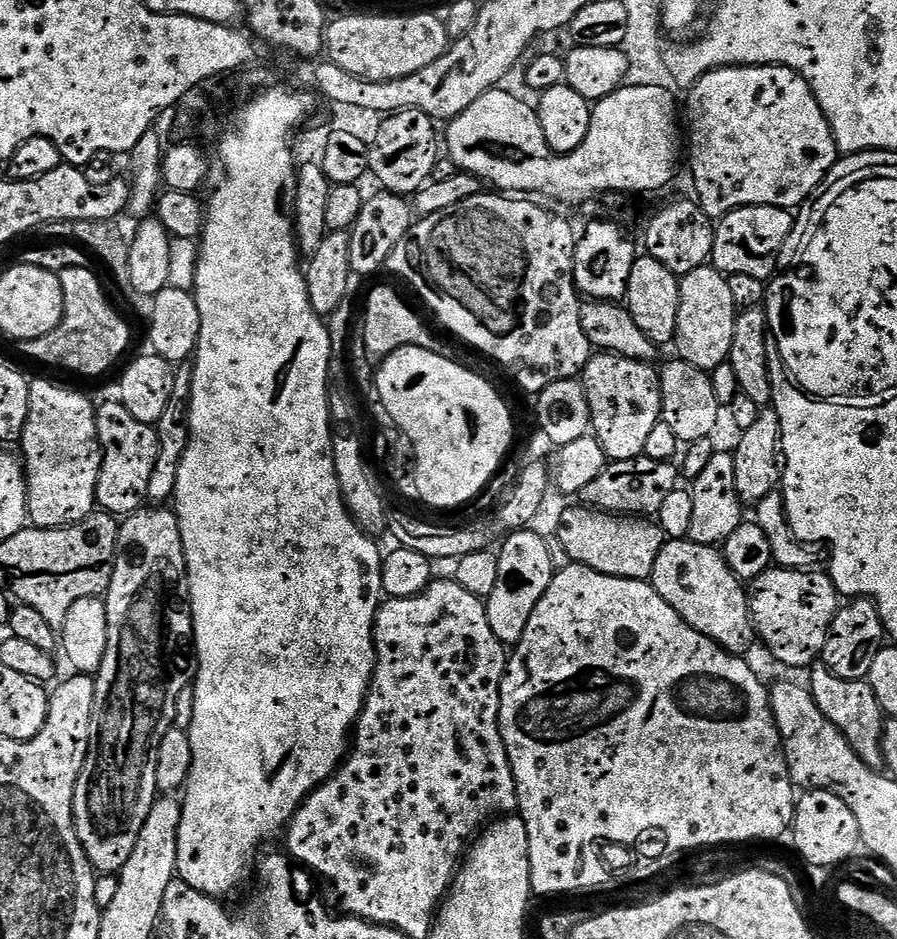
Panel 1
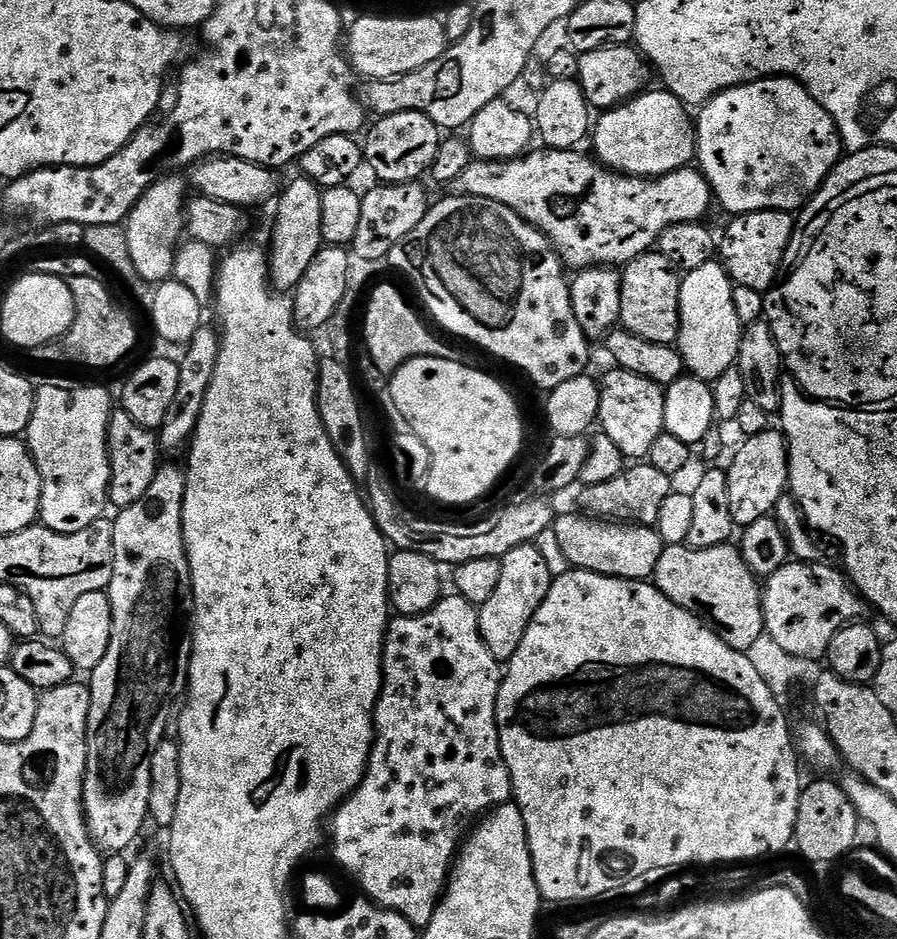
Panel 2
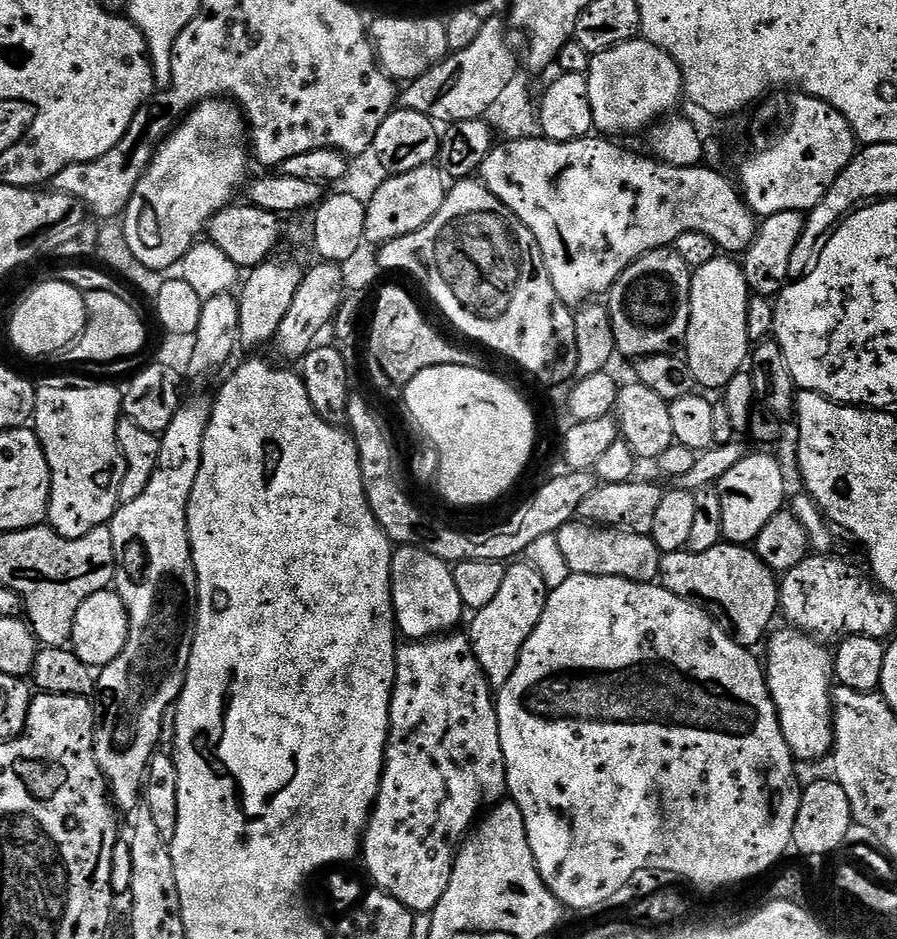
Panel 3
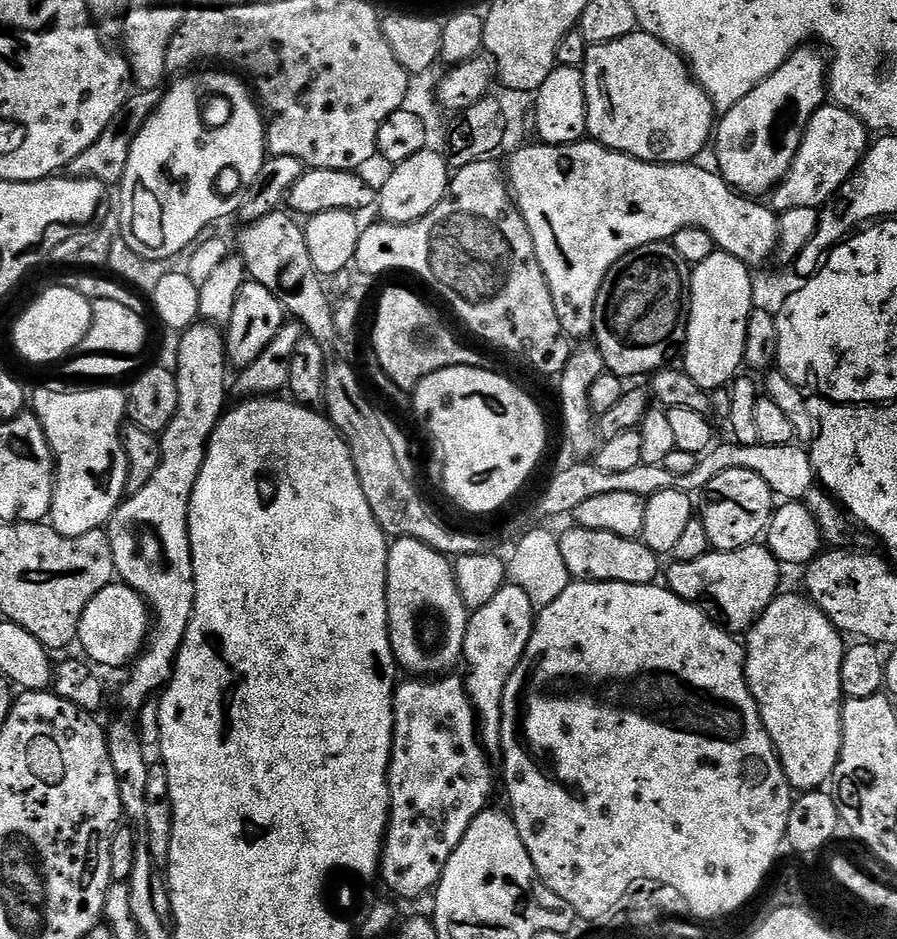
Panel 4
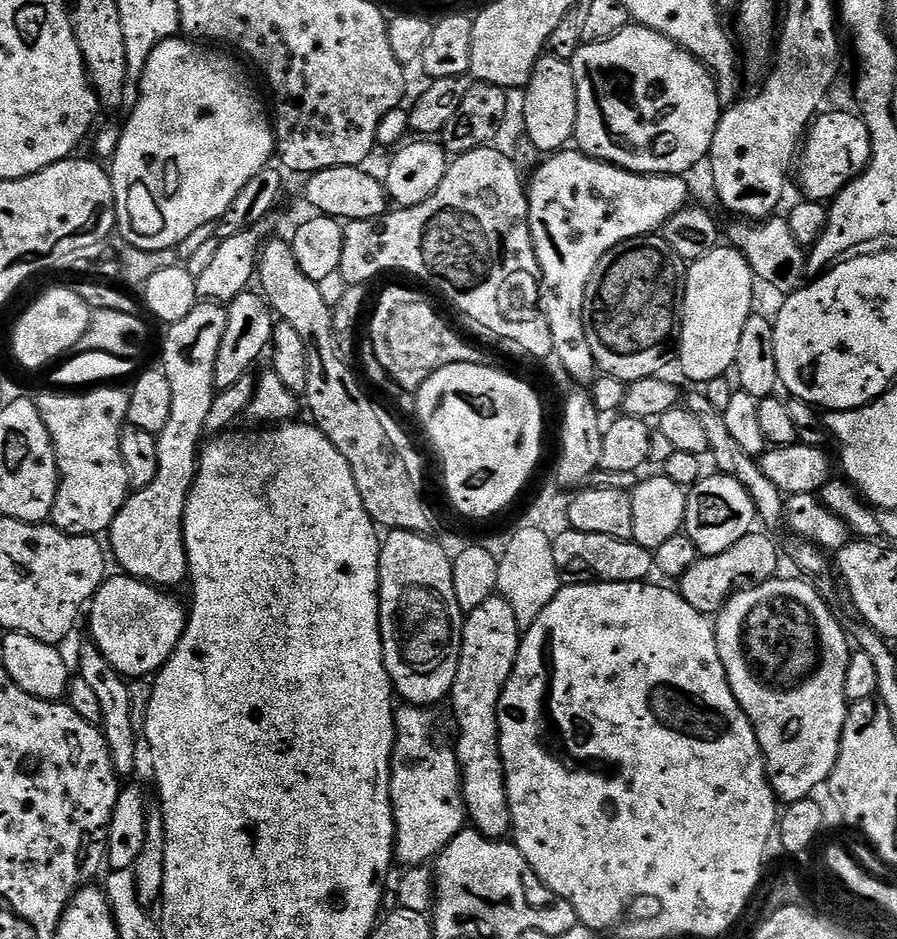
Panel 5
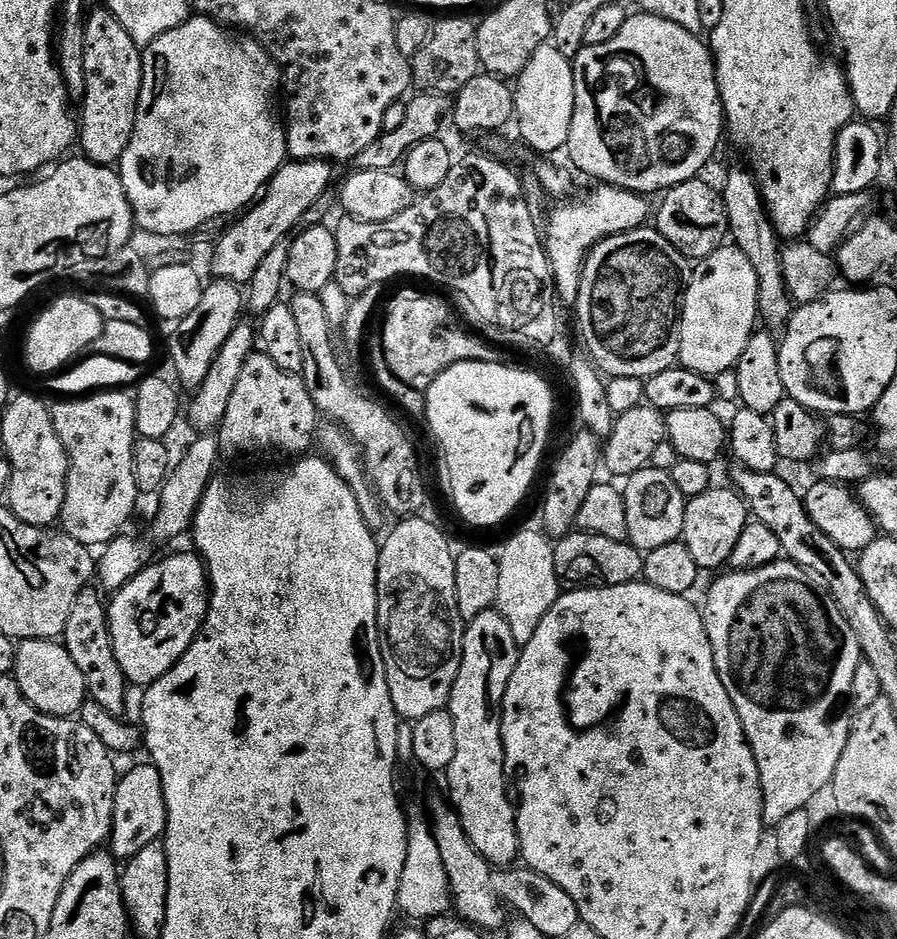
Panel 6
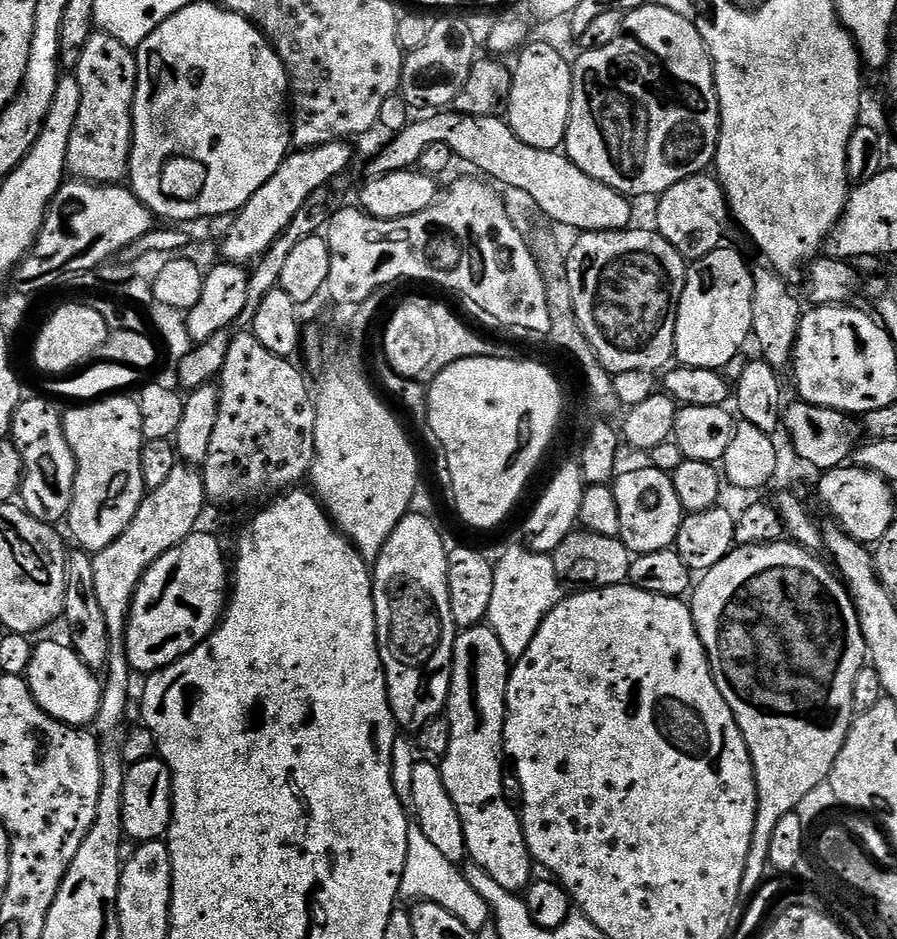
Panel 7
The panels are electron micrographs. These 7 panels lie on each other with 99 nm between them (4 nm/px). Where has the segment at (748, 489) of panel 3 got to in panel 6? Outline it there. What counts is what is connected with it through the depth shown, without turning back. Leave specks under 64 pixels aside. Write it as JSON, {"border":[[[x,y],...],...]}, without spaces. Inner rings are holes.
{"border":[[[713,486],[685,503],[684,525],[680,535],[686,550],[690,550],[694,562],[698,562],[702,570],[720,567],[723,569],[731,561],[734,546],[738,546],[738,538],[742,538],[742,530],[748,523],[750,509],[745,504],[743,496],[731,487]]]}

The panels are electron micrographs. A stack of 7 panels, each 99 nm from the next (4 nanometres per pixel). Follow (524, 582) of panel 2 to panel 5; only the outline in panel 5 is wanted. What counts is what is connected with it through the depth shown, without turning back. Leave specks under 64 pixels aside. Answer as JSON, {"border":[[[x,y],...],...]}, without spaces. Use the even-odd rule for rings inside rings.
{"border":[[[500,594],[491,596],[489,600],[482,602],[478,610],[467,613],[464,621],[460,665],[450,693],[450,705],[452,704],[453,710],[456,711],[456,724],[460,727],[460,737],[454,740],[454,747],[460,757],[460,767],[464,778],[464,798],[468,805],[468,820],[471,827],[493,842],[503,841],[512,830],[512,815],[504,781],[504,763],[500,757],[500,699],[516,665],[521,639],[522,629],[518,618],[515,617],[510,602]]]}

